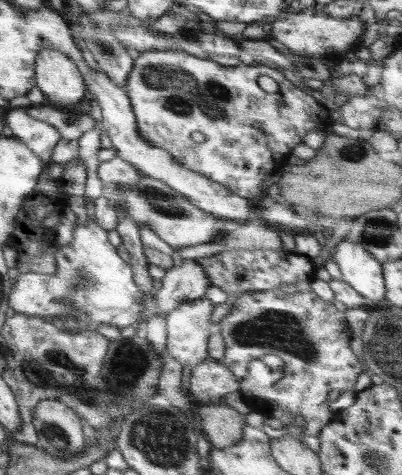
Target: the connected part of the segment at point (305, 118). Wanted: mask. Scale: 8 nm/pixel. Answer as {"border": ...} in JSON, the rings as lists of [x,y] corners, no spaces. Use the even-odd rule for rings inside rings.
{"border":[[[183,50],[179,51],[145,51],[140,53],[137,59],[134,60],[134,65],[132,71],[129,73],[126,82],[126,91],[136,116],[137,129],[140,130],[141,136],[148,140],[153,146],[158,146],[164,148],[173,159],[178,163],[181,163],[185,168],[192,170],[193,172],[202,174],[215,182],[221,183],[226,186],[229,190],[233,191],[233,194],[237,193],[243,198],[257,200],[265,194],[265,190],[260,190],[262,182],[265,180],[266,176],[274,173],[275,170],[285,168],[286,162],[291,156],[291,151],[295,146],[302,143],[304,136],[315,130],[316,128],[330,128],[332,129],[332,122],[330,119],[331,110],[329,110],[325,105],[319,103],[313,96],[306,94],[301,91],[299,87],[296,87],[284,77],[281,70],[277,69],[274,65],[269,63],[260,63],[253,65],[246,65],[245,63],[240,63],[237,66],[223,66],[211,59],[205,57],[198,57]],[[259,76],[270,76],[279,85],[279,90],[275,93],[267,93],[259,87],[257,84],[257,78]],[[193,132],[201,132],[205,136],[203,142],[195,142],[191,138]]]}

